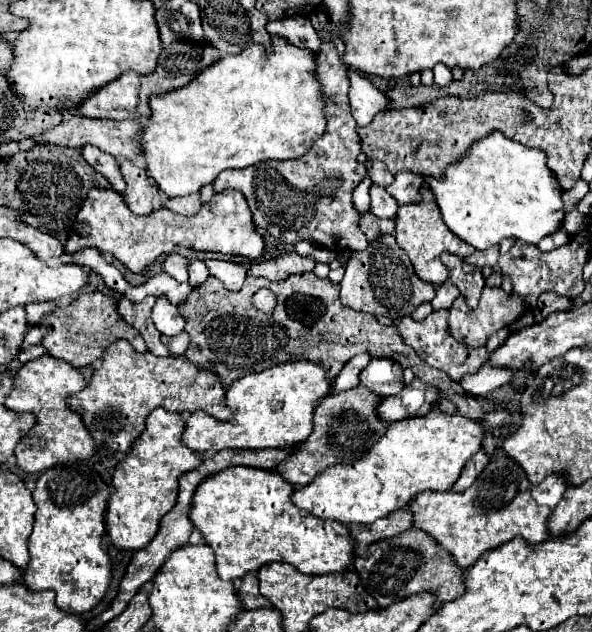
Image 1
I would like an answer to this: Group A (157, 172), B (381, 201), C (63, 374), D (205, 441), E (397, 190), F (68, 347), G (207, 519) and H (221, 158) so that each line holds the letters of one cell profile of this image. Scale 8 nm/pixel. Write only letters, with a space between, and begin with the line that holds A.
A H
B
C
D
E
F
G

